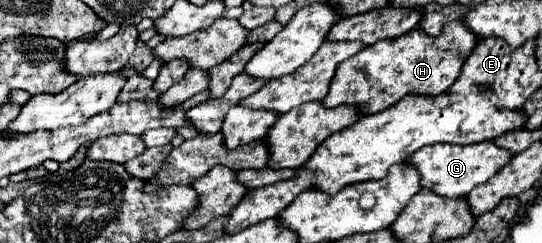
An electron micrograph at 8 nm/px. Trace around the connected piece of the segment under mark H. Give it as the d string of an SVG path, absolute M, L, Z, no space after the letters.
M460 19L450 21L438 37L424 35L420 29L412 29L396 39L378 41L356 53L356 57L338 65L324 105L362 105L362 113L368 115L388 109L408 93L440 95L458 79L460 67L476 43L476 35L472 35L472 31L468 31Z

